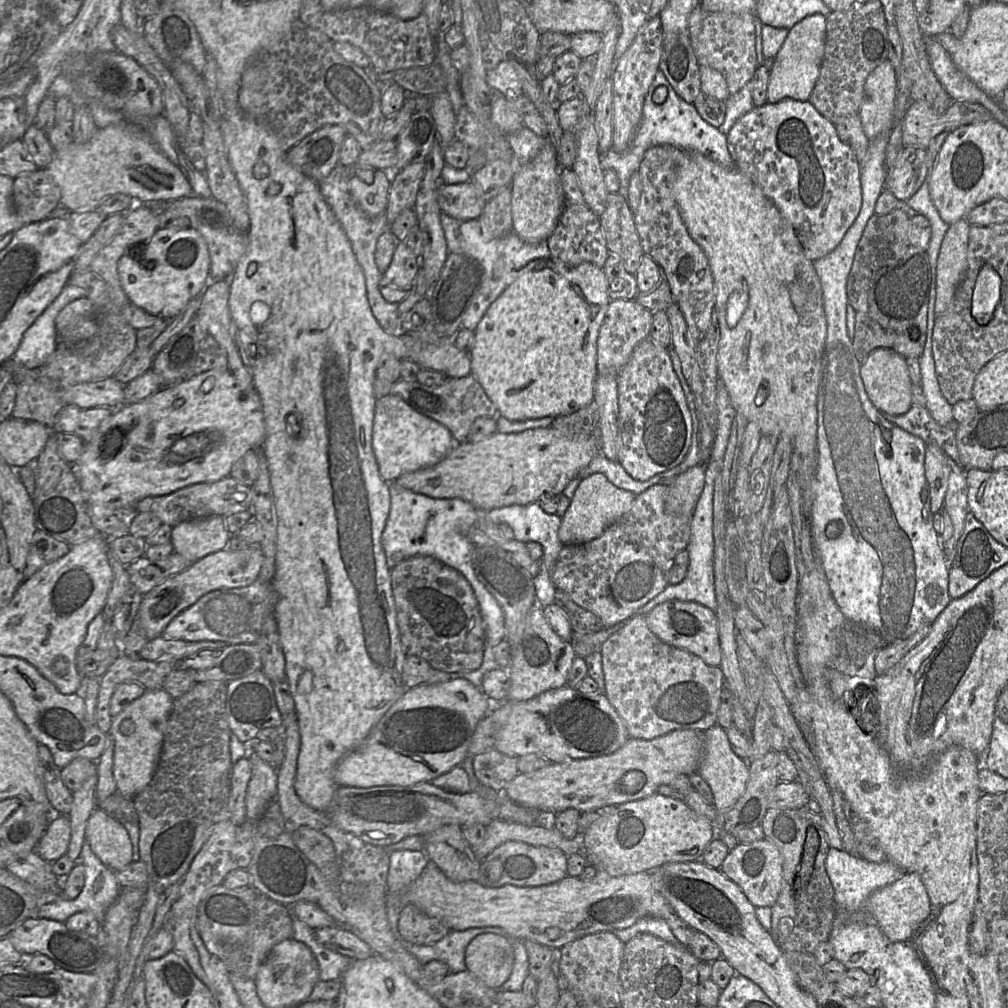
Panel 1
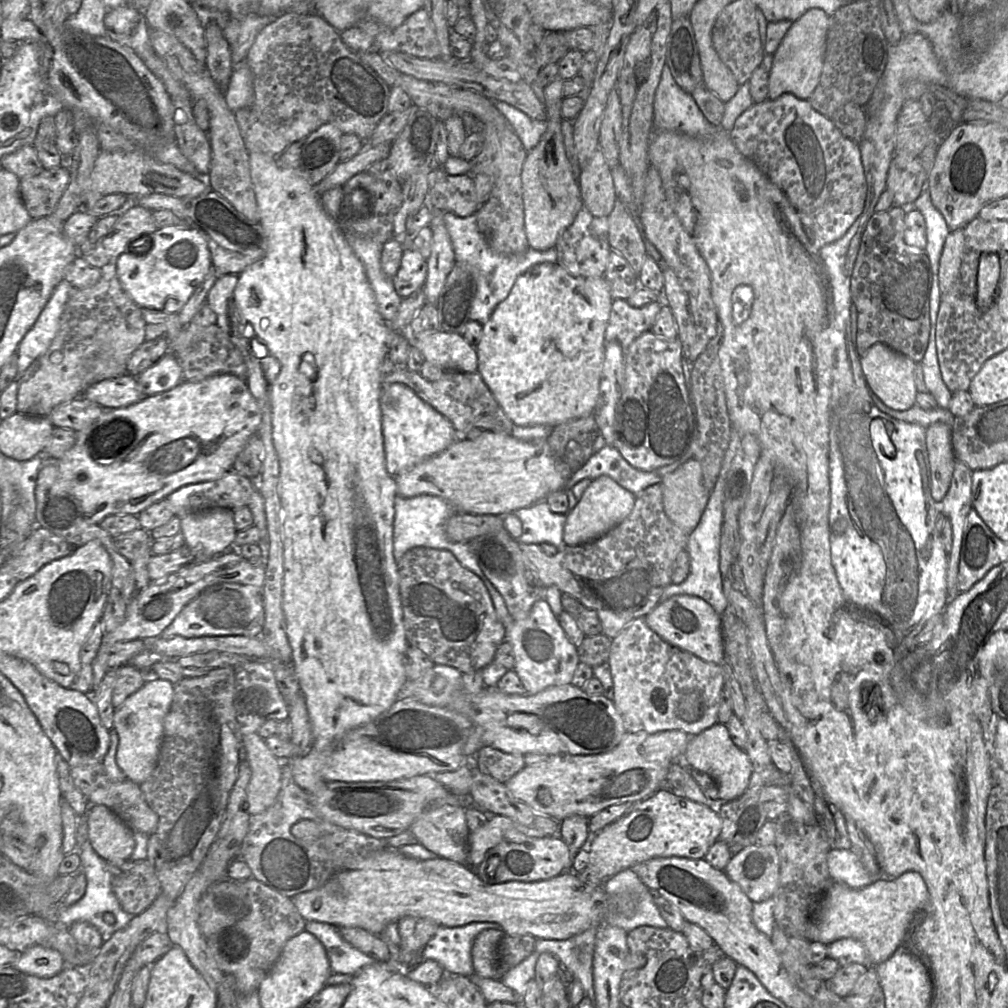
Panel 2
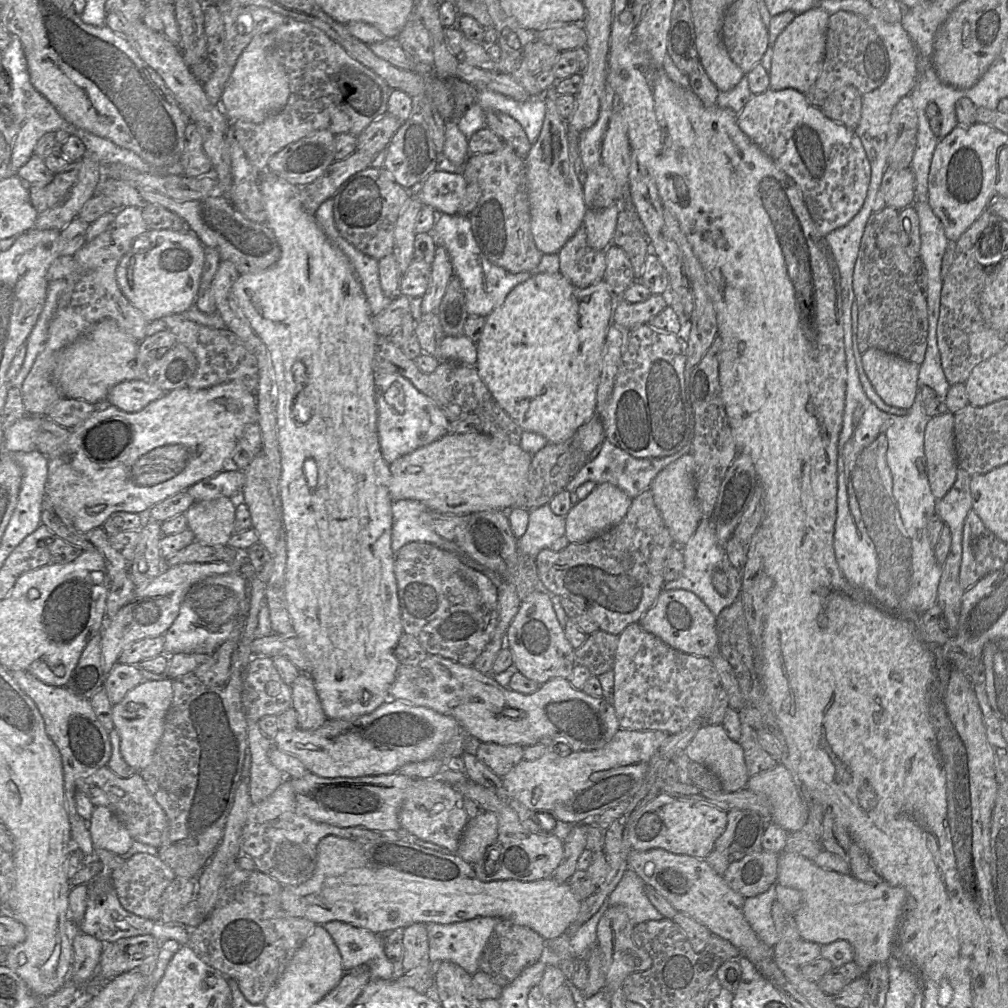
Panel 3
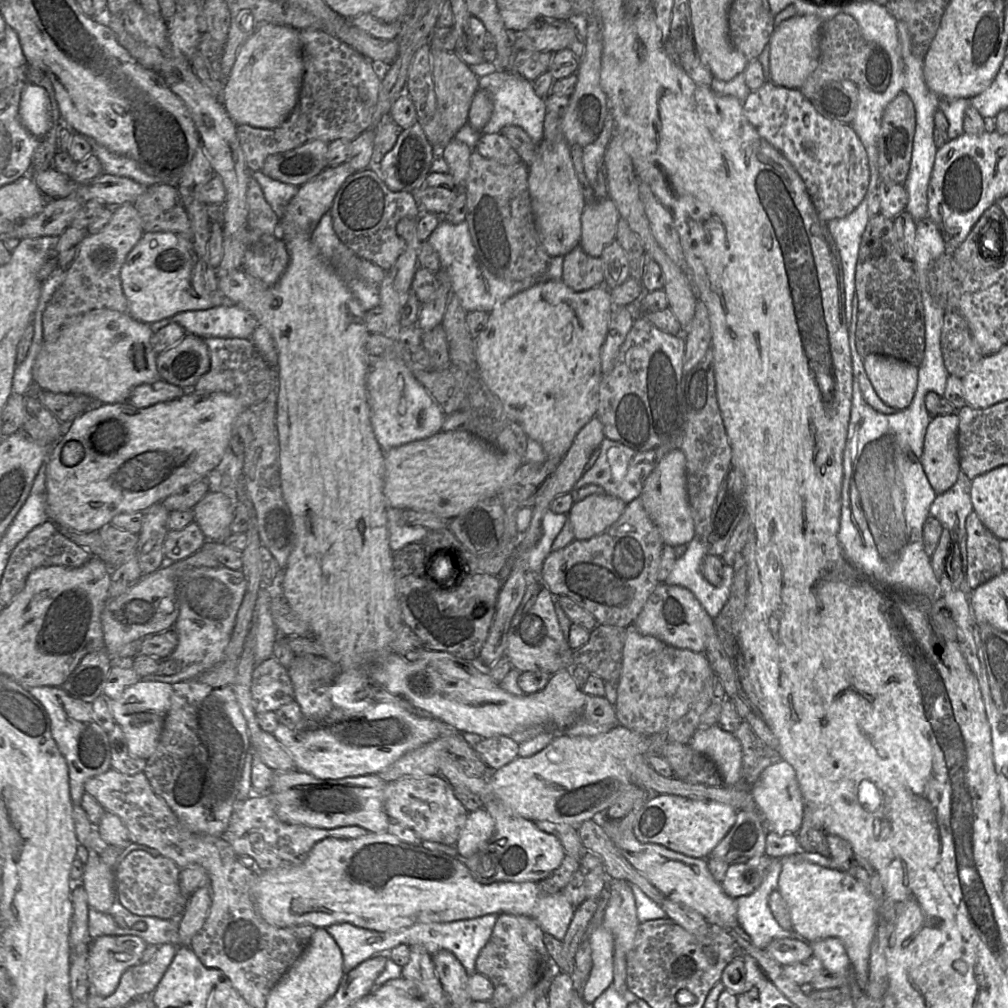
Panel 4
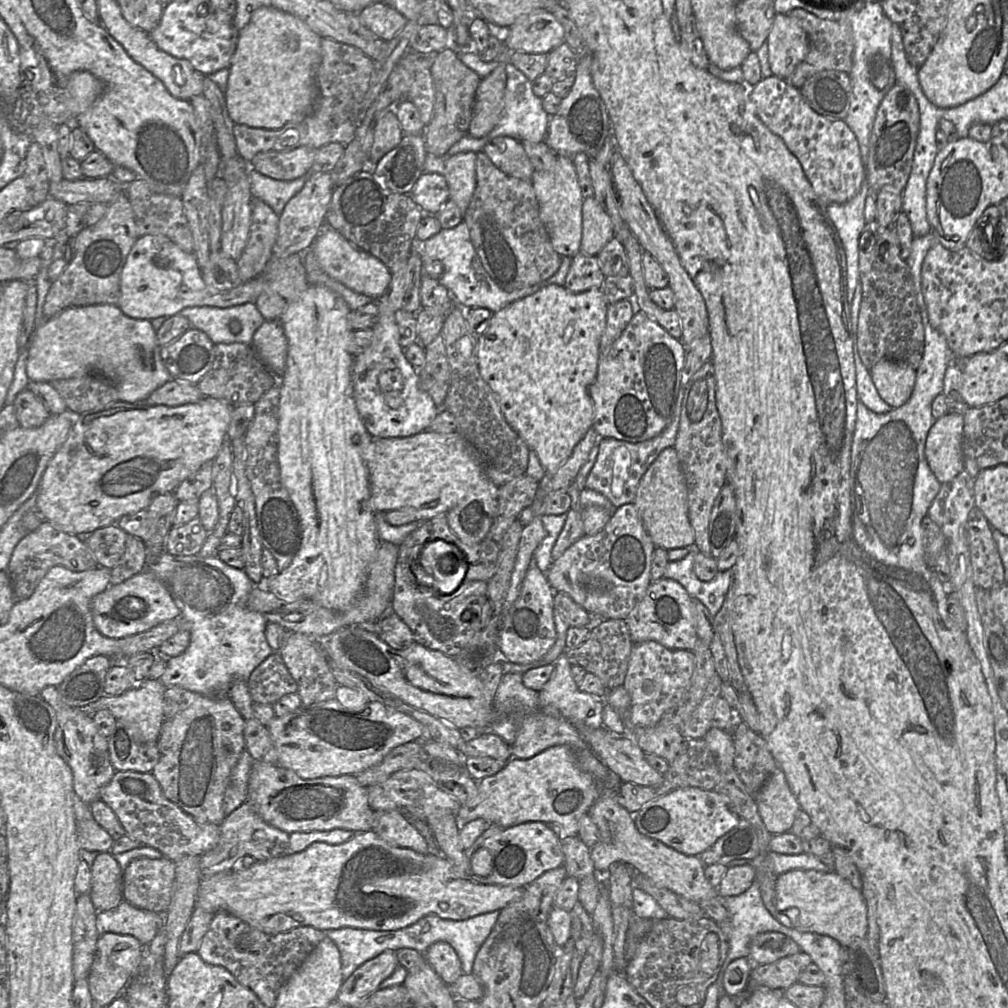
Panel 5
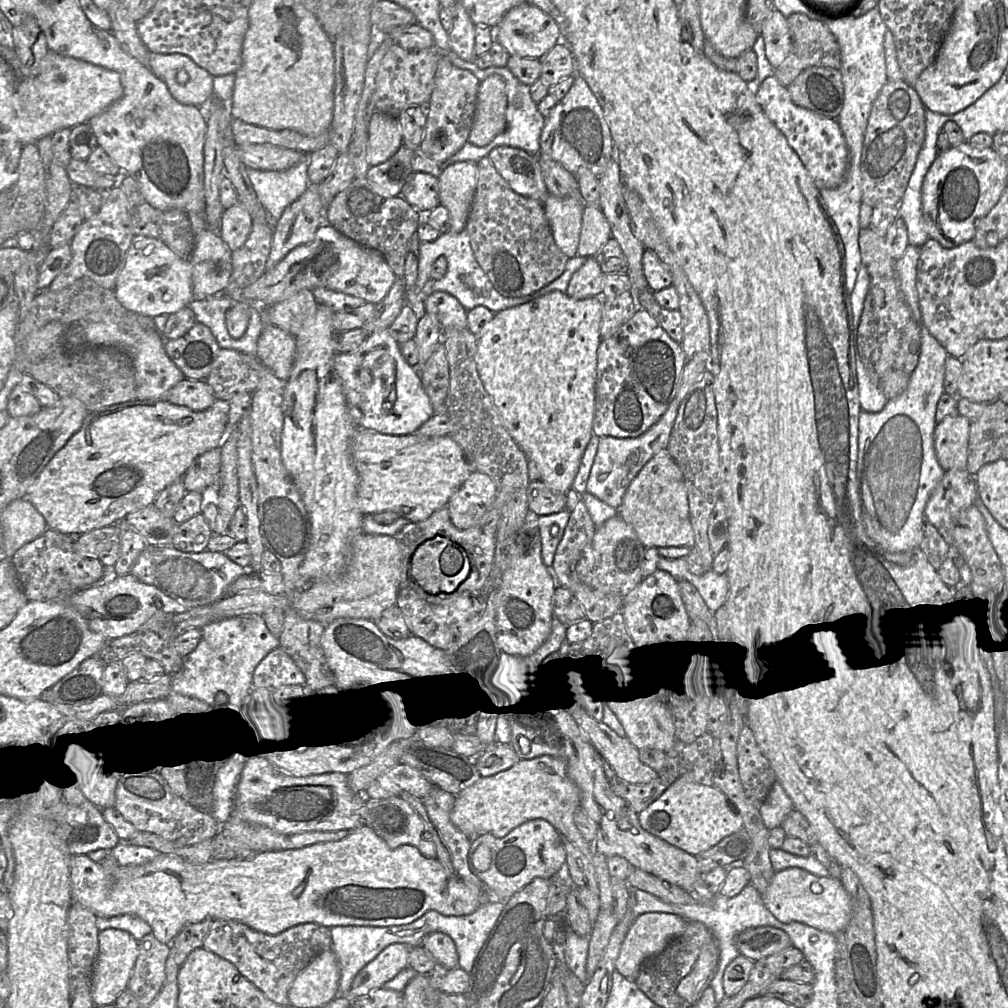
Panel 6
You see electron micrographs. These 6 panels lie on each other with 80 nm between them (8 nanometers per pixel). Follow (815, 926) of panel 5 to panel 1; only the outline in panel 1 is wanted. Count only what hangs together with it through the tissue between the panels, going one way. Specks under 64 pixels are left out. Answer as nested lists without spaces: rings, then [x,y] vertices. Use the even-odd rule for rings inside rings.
[[[905,872],[898,880],[875,890],[866,904],[868,918],[875,922],[892,942],[913,940],[916,930],[930,913],[930,900],[925,886],[916,872]]]

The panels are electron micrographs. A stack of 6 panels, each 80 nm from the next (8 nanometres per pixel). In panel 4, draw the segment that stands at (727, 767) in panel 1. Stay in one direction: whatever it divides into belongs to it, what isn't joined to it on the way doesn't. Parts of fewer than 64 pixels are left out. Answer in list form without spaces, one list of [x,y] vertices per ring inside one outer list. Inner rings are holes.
[[[712,725],[697,729],[688,744],[714,761],[722,776],[723,786],[736,786],[743,782],[742,745],[734,733]]]

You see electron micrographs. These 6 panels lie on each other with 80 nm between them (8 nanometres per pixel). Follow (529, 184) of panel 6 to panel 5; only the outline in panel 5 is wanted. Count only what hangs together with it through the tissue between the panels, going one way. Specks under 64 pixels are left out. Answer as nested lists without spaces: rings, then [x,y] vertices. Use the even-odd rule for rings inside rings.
[[[508,136],[496,137],[482,152],[506,175],[531,181],[535,168],[520,141]]]

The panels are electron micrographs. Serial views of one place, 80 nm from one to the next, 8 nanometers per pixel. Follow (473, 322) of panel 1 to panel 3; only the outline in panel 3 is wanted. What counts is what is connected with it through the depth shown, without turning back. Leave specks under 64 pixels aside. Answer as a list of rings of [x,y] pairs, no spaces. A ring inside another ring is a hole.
[[[439,214],[431,231],[436,245],[443,246],[451,259],[453,274],[459,278],[466,294],[466,308],[469,315],[487,317],[500,306],[507,295],[517,285],[539,273],[555,274],[560,272],[558,253],[544,254],[539,265],[527,272],[517,274],[490,263],[481,252],[472,232],[469,216]]]

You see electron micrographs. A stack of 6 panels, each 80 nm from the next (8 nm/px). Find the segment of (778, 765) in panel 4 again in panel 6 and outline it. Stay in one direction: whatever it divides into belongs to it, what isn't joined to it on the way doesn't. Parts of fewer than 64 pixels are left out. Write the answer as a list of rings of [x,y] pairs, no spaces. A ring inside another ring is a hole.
[[[778,780],[771,787],[766,799],[758,806],[768,830],[781,826],[794,808],[793,801]]]

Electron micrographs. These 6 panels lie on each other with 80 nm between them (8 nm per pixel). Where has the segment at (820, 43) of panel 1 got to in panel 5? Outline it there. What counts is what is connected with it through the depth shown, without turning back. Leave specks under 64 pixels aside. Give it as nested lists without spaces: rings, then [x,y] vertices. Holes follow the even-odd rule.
[[[776,13],[767,43],[772,73],[784,80],[792,75],[809,51],[806,32],[789,14]]]

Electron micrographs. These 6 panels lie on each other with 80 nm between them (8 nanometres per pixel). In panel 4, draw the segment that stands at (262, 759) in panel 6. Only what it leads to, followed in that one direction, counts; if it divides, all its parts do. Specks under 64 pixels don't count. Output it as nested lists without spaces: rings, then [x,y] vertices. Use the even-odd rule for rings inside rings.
[[[297,769],[275,772],[269,793],[277,802],[277,816],[288,824],[333,829],[359,826],[371,833],[388,833],[391,819],[384,808],[387,783],[376,774],[320,779]]]

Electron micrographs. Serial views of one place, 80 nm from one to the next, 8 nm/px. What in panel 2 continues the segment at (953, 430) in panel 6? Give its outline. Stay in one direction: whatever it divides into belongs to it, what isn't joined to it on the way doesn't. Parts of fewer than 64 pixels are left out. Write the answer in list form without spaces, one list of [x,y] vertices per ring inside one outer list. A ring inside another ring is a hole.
[[[935,422],[926,428],[931,496],[940,503],[953,475],[955,456],[952,448],[952,426]]]

